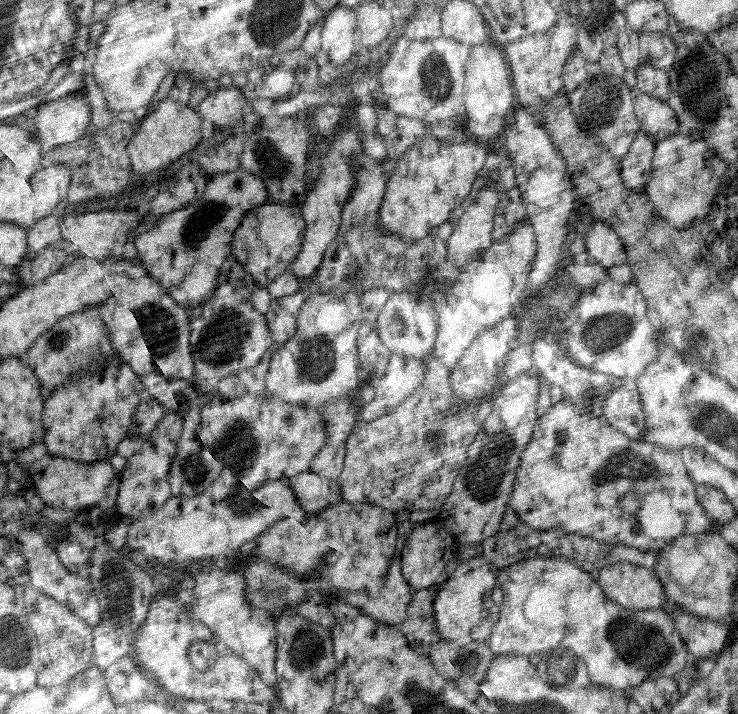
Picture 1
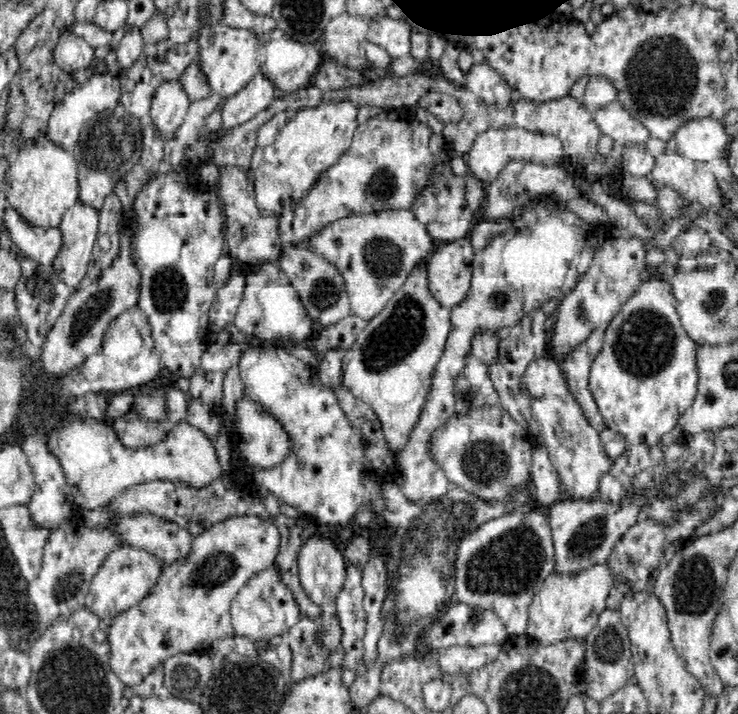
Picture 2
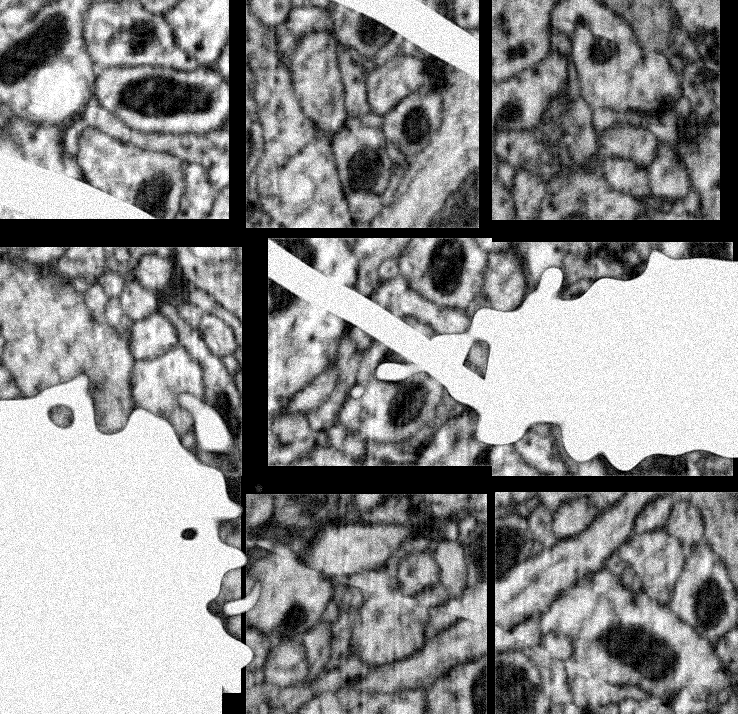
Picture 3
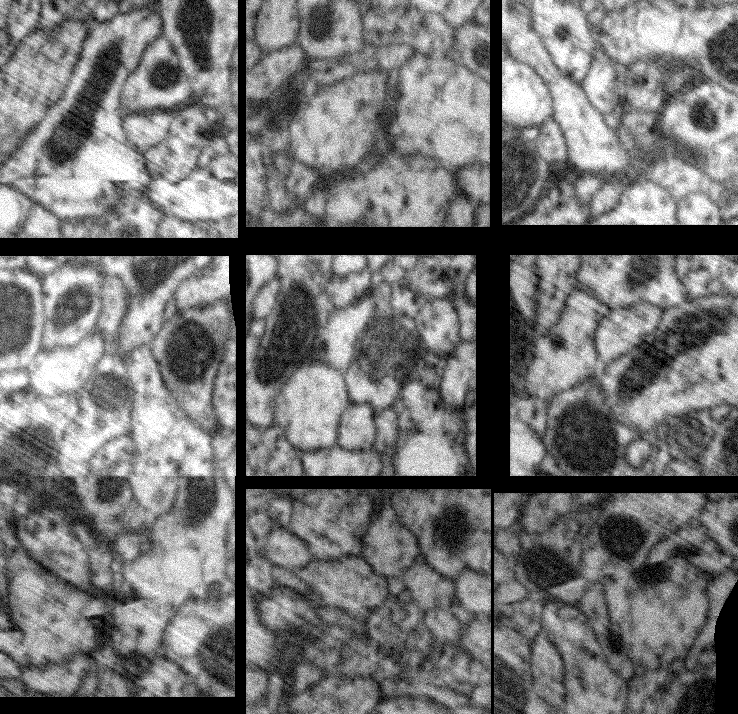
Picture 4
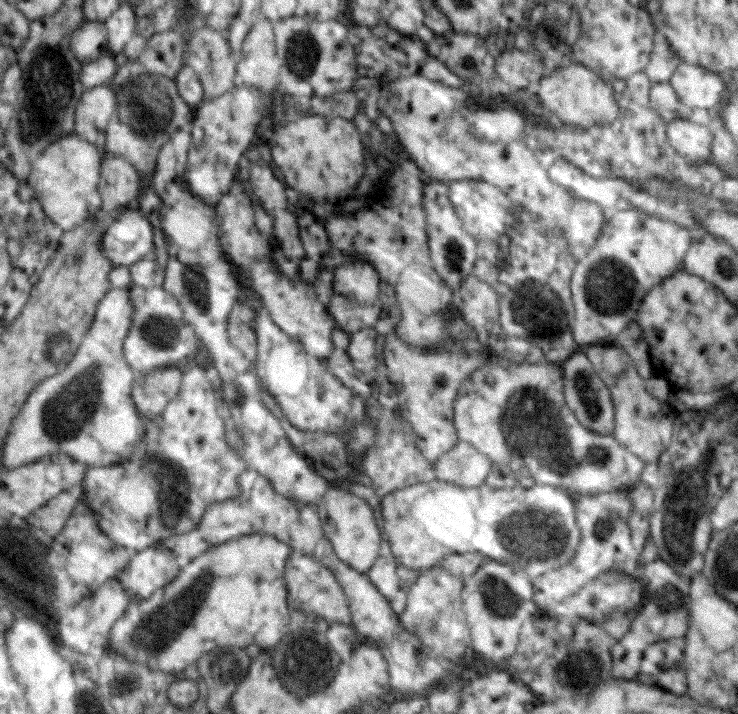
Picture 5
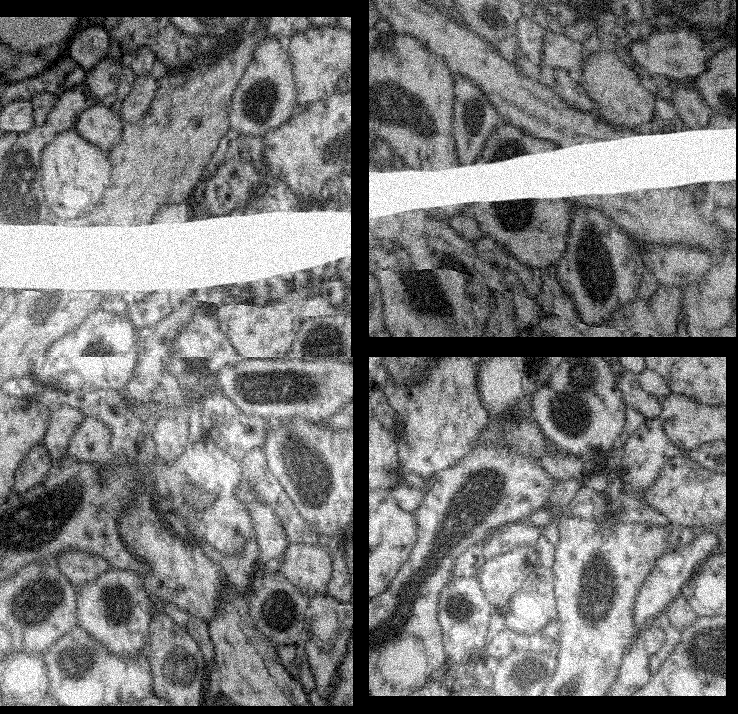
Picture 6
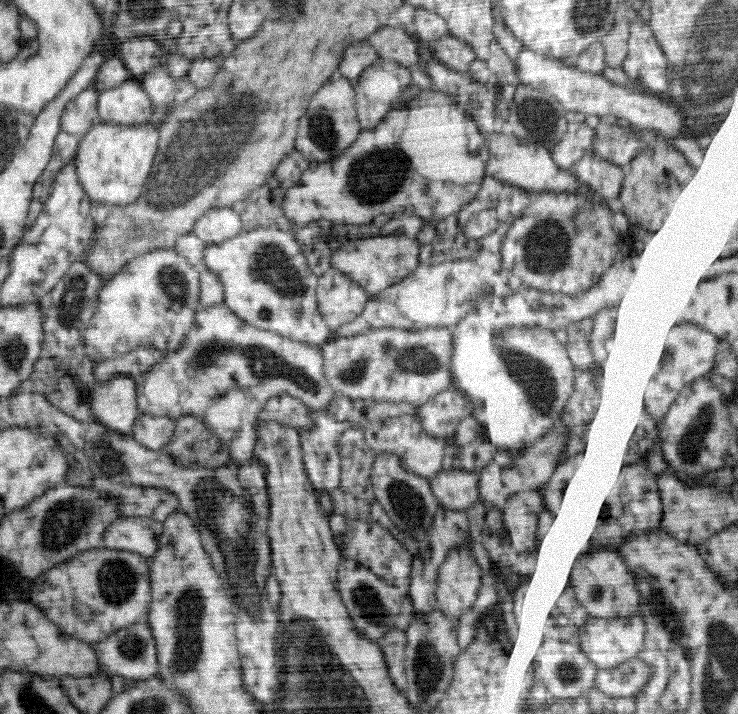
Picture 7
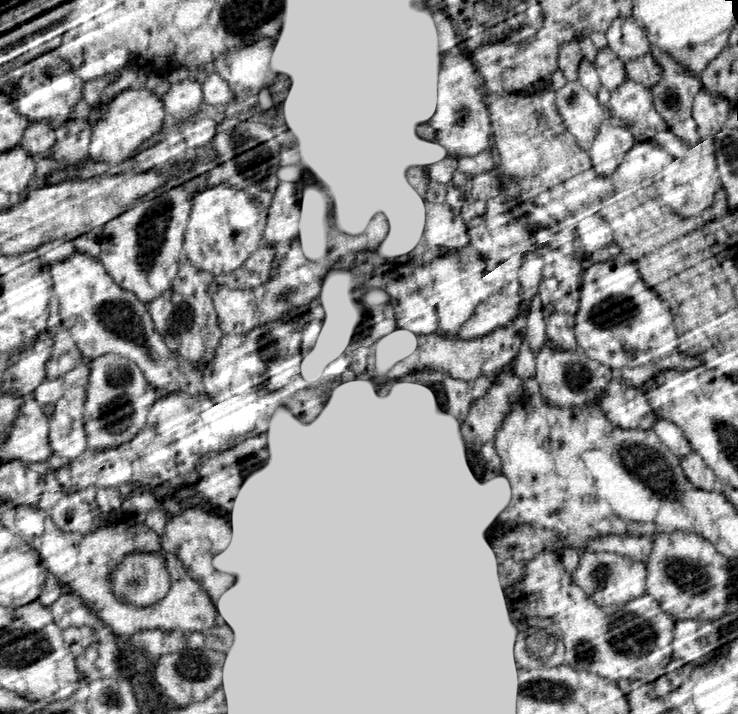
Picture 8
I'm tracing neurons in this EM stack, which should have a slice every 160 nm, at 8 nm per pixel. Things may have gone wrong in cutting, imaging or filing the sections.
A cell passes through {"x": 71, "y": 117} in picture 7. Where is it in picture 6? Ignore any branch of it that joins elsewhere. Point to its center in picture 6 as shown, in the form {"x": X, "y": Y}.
{"x": 15, "y": 118}

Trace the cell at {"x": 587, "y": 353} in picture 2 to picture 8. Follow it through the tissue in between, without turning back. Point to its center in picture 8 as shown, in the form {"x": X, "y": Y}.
{"x": 68, "y": 355}

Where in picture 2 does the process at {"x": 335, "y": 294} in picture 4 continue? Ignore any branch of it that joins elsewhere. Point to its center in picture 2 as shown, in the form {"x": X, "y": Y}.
{"x": 70, "y": 53}

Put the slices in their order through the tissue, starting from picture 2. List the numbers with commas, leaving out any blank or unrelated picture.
2, 4, 5, 1, 8, 6, 3, 7

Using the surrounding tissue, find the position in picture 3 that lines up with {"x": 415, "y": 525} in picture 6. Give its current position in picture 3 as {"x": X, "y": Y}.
{"x": 283, "y": 44}

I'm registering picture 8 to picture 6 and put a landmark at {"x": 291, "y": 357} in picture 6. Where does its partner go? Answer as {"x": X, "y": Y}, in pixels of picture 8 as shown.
{"x": 431, "y": 328}

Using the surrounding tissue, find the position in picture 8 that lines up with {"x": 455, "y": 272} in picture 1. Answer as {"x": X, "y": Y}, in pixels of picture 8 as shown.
{"x": 416, "y": 268}

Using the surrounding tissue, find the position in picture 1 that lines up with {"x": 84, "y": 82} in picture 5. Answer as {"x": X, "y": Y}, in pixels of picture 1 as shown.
{"x": 662, "y": 83}

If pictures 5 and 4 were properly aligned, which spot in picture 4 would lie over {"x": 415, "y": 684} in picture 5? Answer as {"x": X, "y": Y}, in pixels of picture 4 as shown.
{"x": 616, "y": 196}

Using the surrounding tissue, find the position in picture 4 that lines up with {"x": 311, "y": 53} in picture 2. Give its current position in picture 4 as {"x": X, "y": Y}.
{"x": 347, "y": 6}

